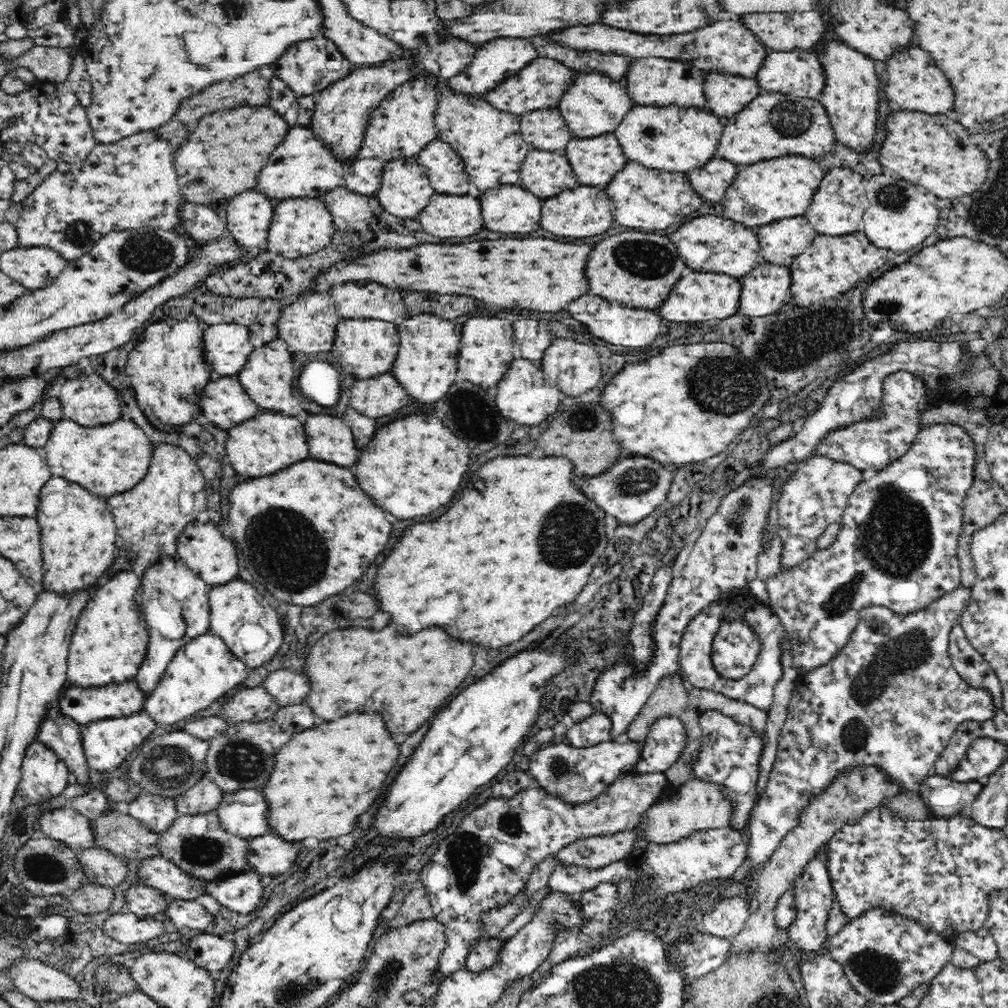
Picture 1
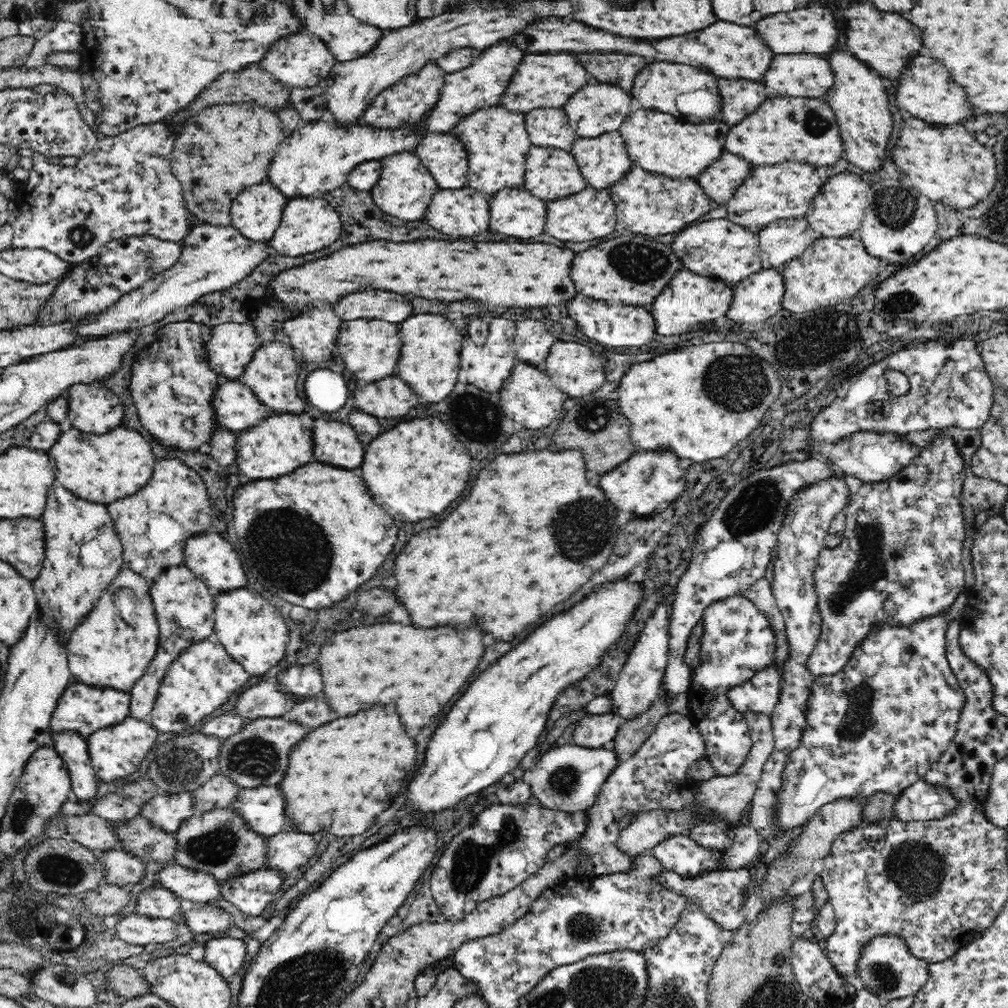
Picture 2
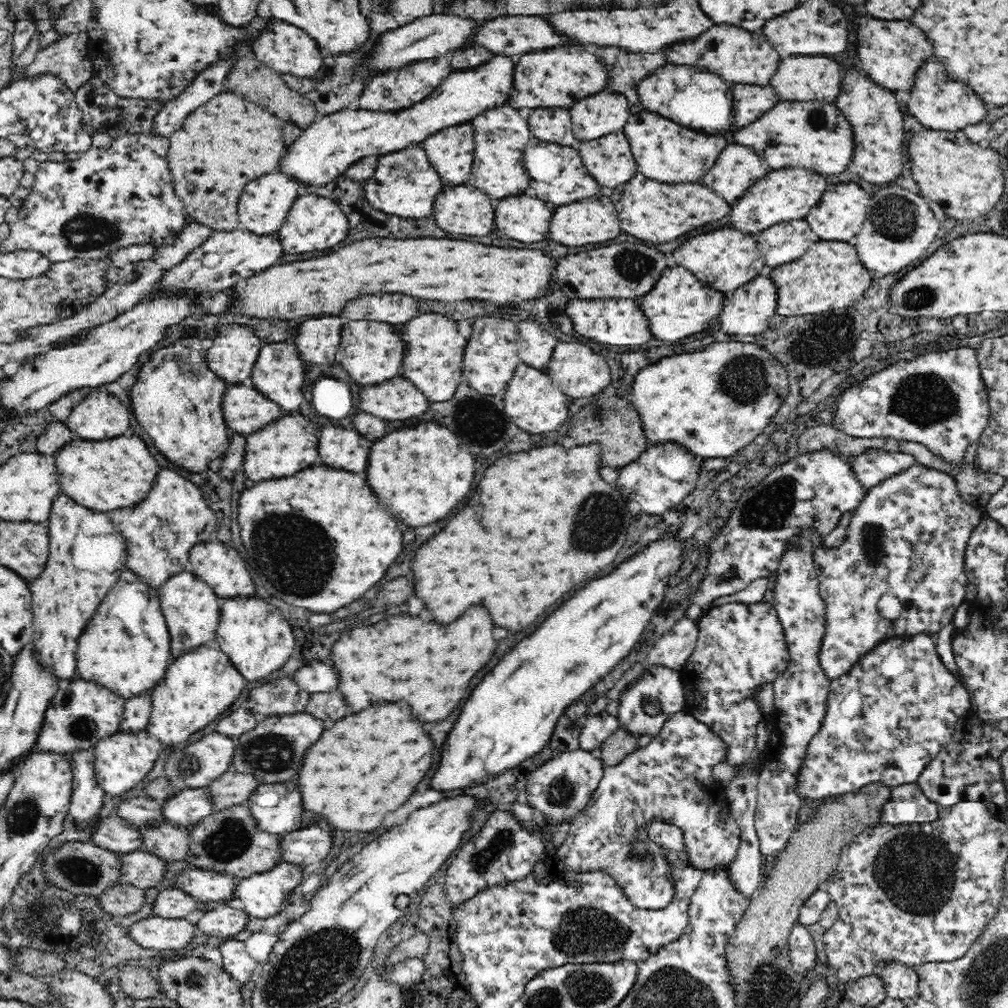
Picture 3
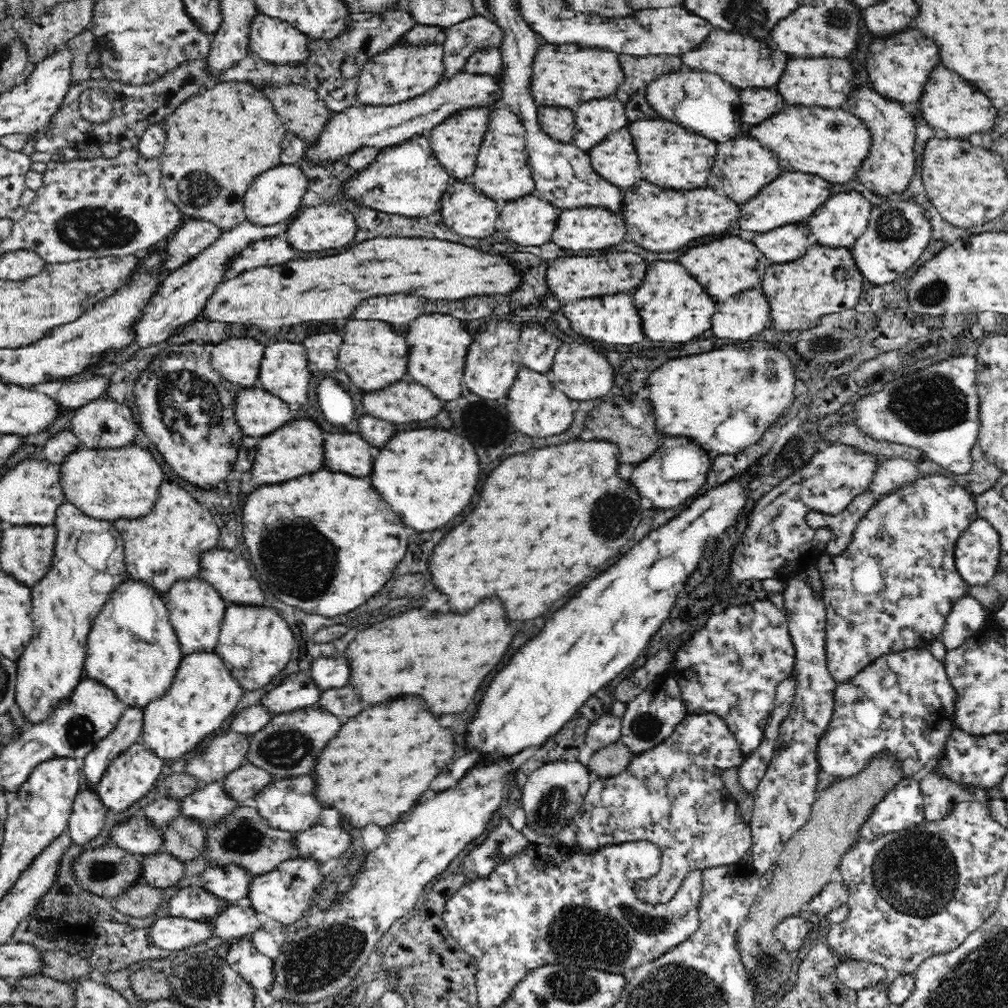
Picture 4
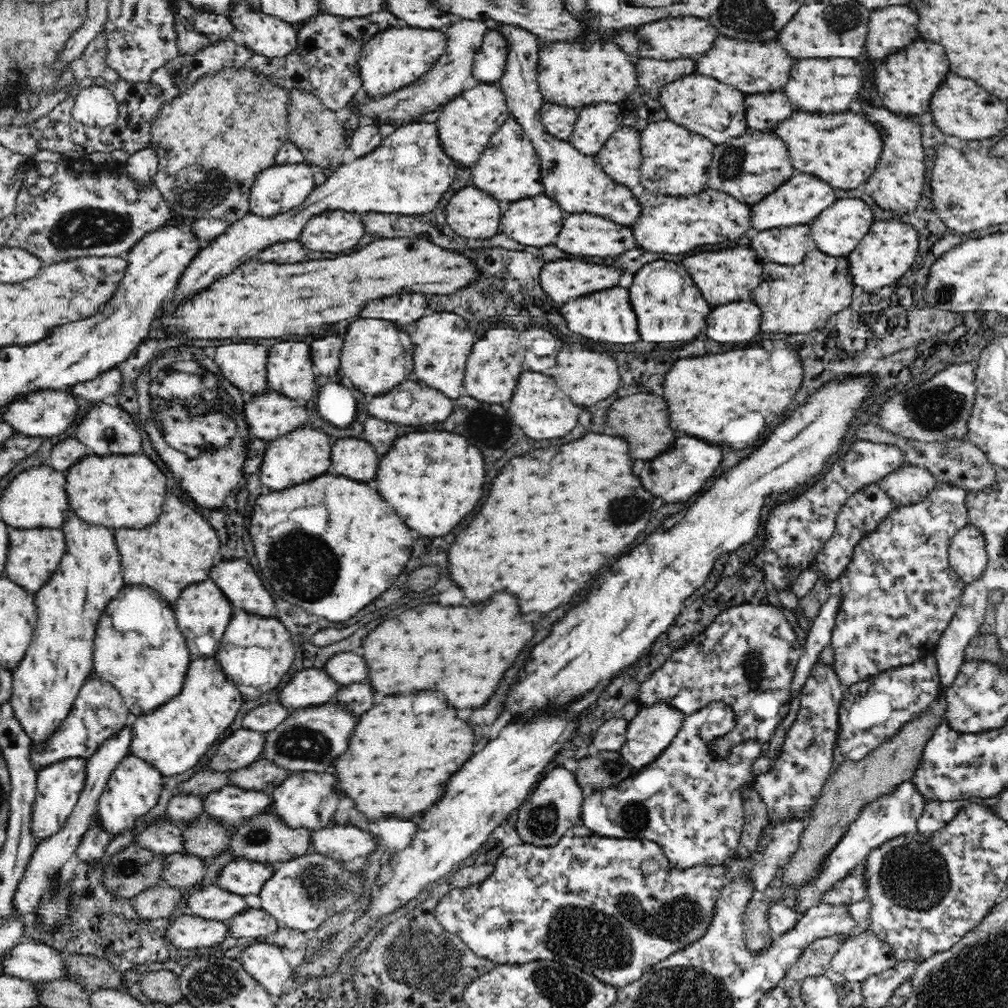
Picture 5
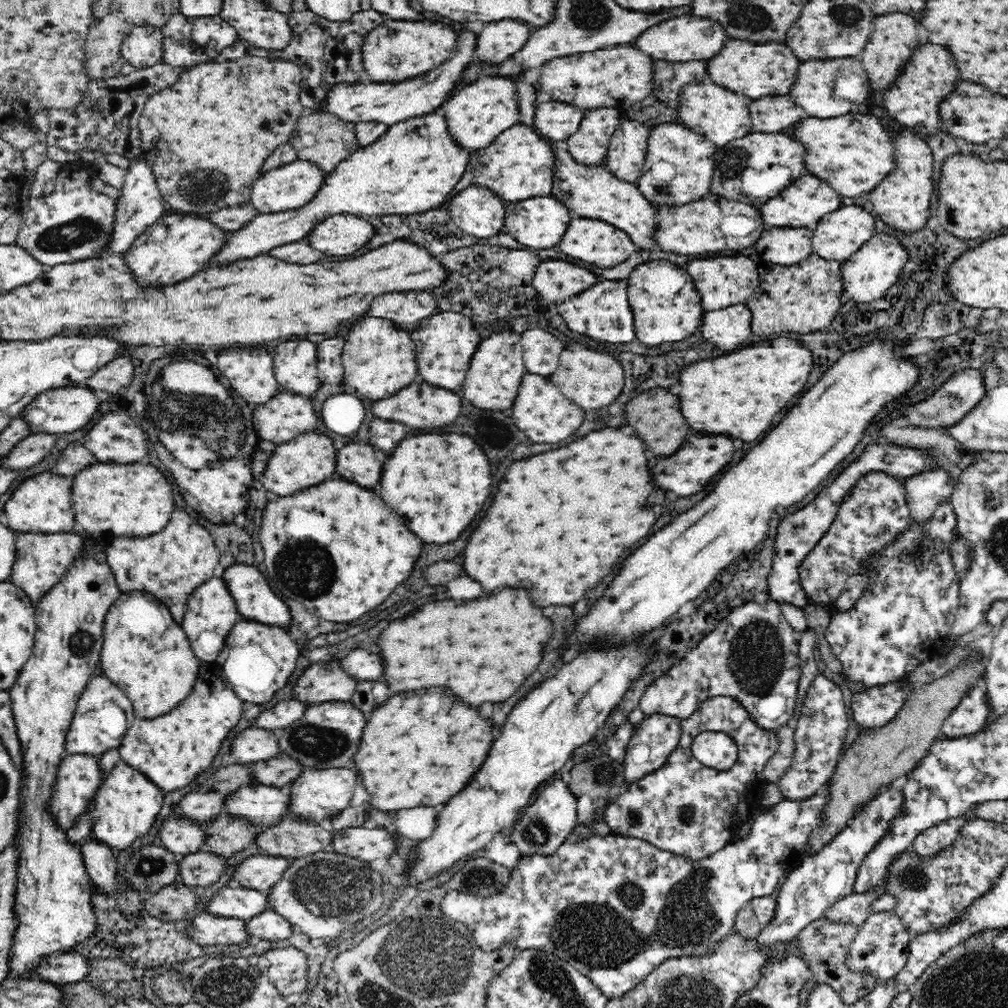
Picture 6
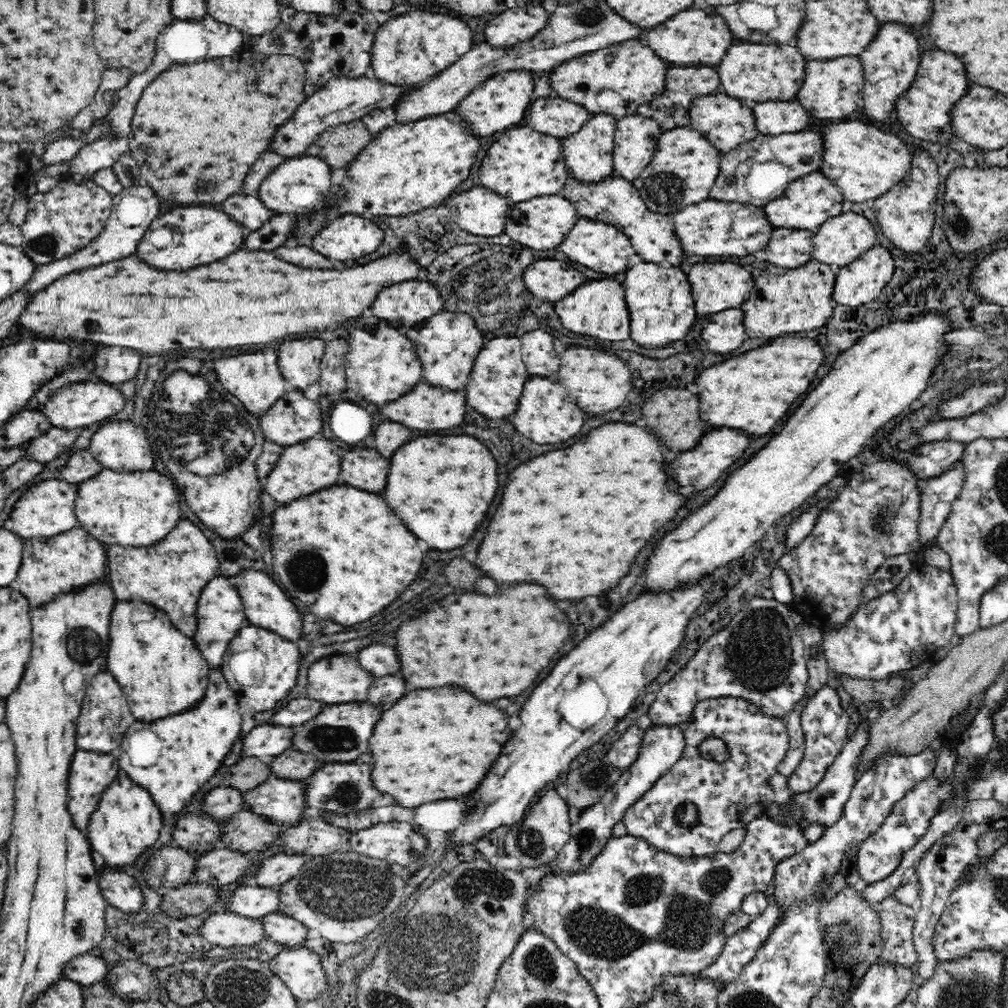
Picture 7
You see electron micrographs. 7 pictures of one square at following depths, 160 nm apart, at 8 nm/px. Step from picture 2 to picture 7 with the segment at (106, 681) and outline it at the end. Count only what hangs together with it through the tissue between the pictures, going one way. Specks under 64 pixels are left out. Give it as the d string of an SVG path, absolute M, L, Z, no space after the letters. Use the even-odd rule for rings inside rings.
M138 598L117 601L111 612L109 632L106 670L122 686L134 718L152 722L178 714L202 698L210 667L193 638L176 630L165 610Z

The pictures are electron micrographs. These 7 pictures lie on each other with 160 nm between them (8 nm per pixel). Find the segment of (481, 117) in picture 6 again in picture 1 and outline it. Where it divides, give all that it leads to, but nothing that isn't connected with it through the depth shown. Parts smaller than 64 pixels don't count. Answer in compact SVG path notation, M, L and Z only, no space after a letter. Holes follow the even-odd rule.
M436 139L421 151L415 159L436 192L478 199L480 191L466 176L463 160L450 145Z

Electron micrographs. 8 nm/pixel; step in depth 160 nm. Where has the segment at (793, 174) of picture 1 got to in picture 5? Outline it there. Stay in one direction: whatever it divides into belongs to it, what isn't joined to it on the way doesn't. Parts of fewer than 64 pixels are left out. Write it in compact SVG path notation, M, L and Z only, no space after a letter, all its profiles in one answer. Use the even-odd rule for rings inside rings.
M796 174L782 186L778 186L774 192L764 196L760 202L750 206L750 228L754 230L770 230L780 226L794 226L794 224L808 224L814 220L830 202L834 202L834 188L820 178L814 178L810 174Z

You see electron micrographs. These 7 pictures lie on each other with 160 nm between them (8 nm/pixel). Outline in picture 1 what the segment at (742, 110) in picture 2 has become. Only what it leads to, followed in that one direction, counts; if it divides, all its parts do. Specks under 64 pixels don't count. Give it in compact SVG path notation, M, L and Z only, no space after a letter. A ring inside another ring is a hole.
M714 71L704 76L702 94L706 96L712 112L724 119L742 110L760 92L752 78Z

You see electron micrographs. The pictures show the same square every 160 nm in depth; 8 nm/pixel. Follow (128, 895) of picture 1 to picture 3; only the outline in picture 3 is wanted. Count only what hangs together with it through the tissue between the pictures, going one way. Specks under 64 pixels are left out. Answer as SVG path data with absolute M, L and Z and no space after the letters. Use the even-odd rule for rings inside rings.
M169 885L167 889L160 888L152 904L152 915L170 919L192 918L195 914L196 904L192 898L178 888Z

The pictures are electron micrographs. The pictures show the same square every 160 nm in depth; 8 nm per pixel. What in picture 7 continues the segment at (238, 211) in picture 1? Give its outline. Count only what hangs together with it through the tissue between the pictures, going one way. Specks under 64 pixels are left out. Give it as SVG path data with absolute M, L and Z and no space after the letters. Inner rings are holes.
M316 157L288 158L260 182L256 194L262 205L273 213L303 214L326 198L326 192L335 175L335 171Z

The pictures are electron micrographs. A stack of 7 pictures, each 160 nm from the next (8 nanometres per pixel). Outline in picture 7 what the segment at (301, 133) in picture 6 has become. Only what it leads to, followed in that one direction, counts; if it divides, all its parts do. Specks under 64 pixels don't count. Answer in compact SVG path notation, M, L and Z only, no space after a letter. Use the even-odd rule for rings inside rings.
M361 120L336 124L320 132L316 140L302 150L302 156L316 157L337 173L346 168L372 138Z

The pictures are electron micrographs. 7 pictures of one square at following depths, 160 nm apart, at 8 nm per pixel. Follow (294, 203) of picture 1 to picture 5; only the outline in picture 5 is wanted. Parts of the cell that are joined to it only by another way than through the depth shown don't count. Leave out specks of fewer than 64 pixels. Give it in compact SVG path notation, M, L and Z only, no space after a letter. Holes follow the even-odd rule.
M326 210L306 220L298 242L318 252L342 252L354 248L362 232L357 212Z

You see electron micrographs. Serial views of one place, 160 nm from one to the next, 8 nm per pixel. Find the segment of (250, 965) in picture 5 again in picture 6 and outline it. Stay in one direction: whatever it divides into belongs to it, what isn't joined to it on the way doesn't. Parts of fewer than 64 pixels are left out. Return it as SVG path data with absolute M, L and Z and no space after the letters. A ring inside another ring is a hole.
M292 945L270 948L254 966L283 997L306 988L306 959Z

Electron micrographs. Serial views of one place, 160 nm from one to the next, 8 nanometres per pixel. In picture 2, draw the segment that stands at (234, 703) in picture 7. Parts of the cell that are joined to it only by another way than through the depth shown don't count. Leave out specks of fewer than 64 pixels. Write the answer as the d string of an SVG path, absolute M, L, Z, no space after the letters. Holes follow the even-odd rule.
M203 639L190 644L170 663L148 720L160 732L184 732L227 702L238 688L246 684L249 676L248 671L228 654L222 643L214 644L212 640Z

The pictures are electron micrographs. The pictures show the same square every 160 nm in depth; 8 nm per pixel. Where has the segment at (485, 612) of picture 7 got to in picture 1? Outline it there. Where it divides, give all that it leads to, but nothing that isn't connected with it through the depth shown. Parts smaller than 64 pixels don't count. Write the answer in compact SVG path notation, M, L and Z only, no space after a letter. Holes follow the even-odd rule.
M390 628L380 632L334 630L320 638L306 658L304 676L310 680L306 704L318 722L332 722L344 712L368 712L382 714L390 734L410 734L420 730L456 694L470 666L470 644L452 640L438 628L414 636L392 634Z

